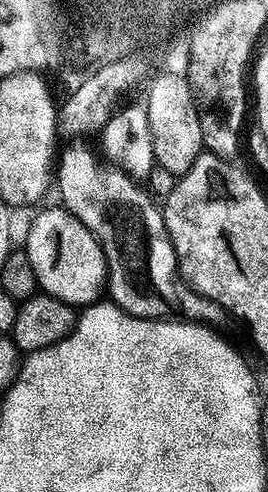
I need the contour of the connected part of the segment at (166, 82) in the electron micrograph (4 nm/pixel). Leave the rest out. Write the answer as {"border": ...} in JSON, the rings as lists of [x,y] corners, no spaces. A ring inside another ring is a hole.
{"border":[[[164,72],[160,77],[153,79],[152,86],[145,91],[145,107],[156,166],[165,168],[165,172],[182,176],[189,172],[189,168],[203,150],[203,137],[195,93],[191,91],[190,81],[182,73],[179,74]]]}

